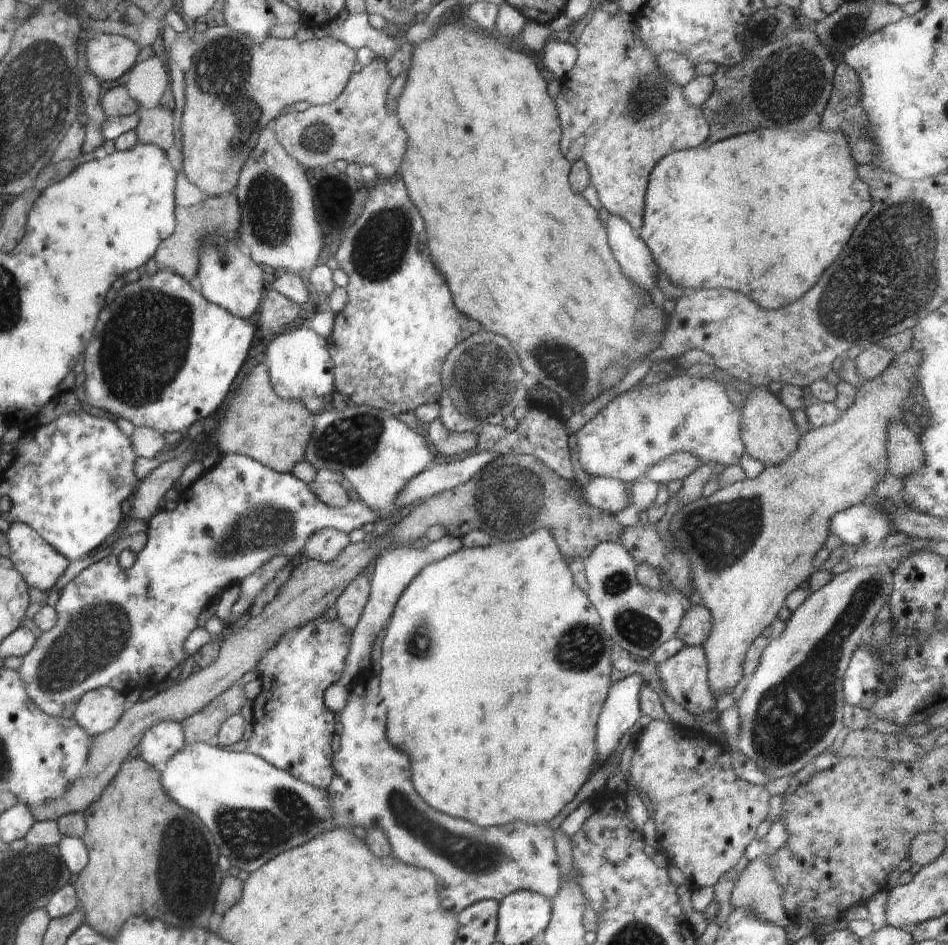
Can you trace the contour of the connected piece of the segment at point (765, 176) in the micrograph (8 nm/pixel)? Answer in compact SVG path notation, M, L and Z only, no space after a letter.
M820 127L808 132L772 132L768 128L756 131L739 132L736 136L726 137L710 146L698 146L696 148L670 152L656 164L648 180L646 190L643 225L639 237L644 240L646 246L652 252L652 258L660 270L668 274L668 278L679 286L690 288L730 288L740 290L744 296L748 296L752 302L760 304L766 310L784 308L784 304L792 304L800 296L804 296L816 280L822 276L822 272L840 256L842 248L850 240L856 224L862 220L862 216L872 208L872 198L868 192L868 186L860 180L856 170L856 162L850 152L850 144L847 137L838 131L826 131Z

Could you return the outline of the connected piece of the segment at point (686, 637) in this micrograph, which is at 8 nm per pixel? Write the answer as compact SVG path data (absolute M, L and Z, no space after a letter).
M687 605L677 630L677 637L685 646L703 646L712 628L712 614L704 605Z

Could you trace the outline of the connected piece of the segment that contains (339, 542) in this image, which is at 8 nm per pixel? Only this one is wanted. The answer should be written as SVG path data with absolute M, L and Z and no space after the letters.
M322 528L306 540L302 552L312 560L328 563L336 560L350 543L350 534L334 528Z

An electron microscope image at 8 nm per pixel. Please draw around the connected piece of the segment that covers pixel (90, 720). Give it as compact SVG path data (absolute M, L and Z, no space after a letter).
M100 687L88 691L79 700L74 720L92 736L110 731L124 714L126 698L112 687Z

